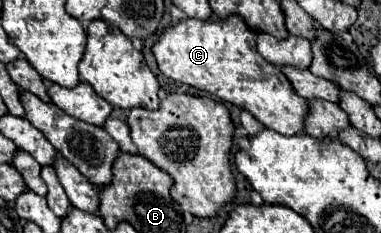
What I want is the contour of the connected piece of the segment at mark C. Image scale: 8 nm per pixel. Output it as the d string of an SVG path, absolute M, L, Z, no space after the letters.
M243 19L181 21L165 29L159 43L153 47L153 55L165 77L233 103L281 135L291 137L303 131L309 111L307 99L299 97L287 77L259 55L255 33L247 29Z

